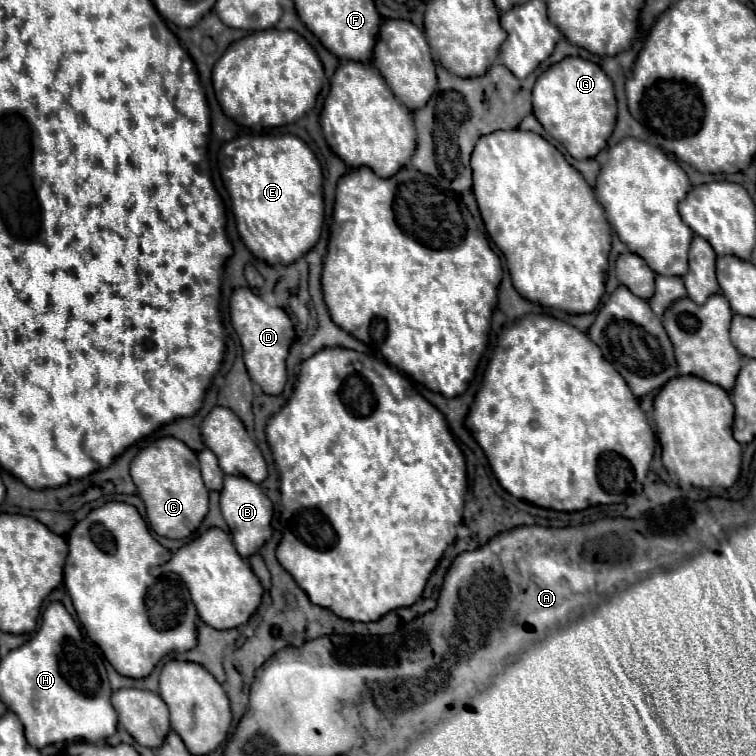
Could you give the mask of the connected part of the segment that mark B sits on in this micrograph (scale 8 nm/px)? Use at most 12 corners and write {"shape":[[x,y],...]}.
{"shape":[[225,476],[219,506],[243,558],[271,536],[273,504]]}

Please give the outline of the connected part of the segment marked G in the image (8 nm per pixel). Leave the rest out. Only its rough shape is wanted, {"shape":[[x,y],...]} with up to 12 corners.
{"shape":[[567,56],[537,78],[533,114],[575,160],[615,126],[613,82]]}

